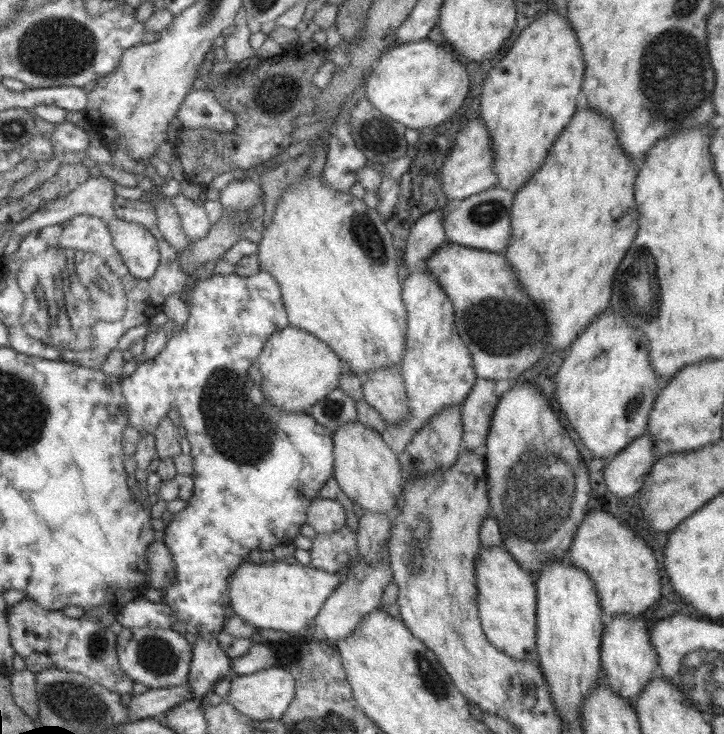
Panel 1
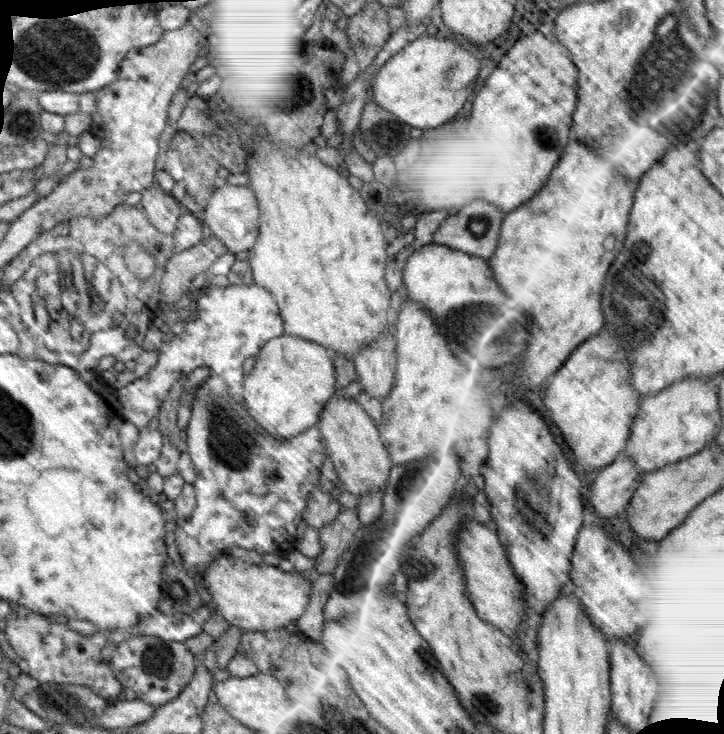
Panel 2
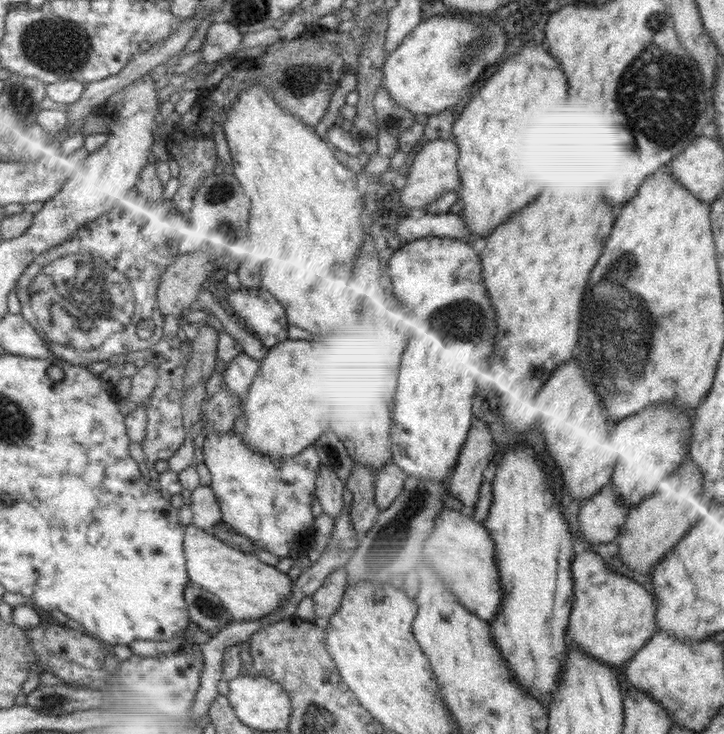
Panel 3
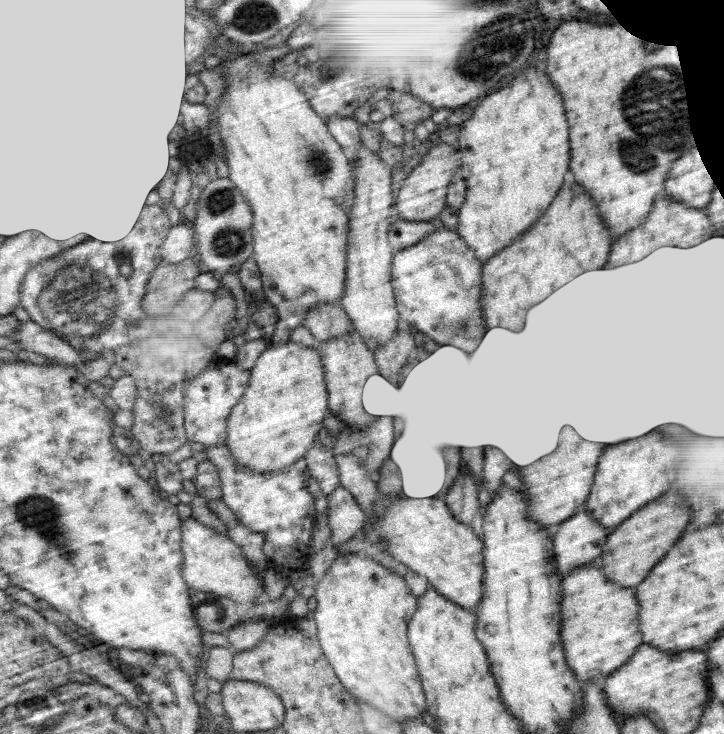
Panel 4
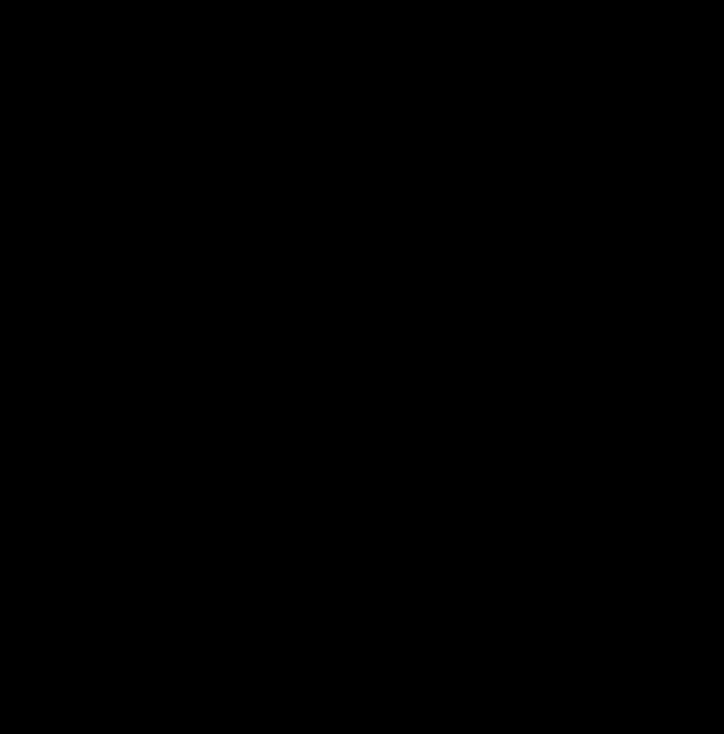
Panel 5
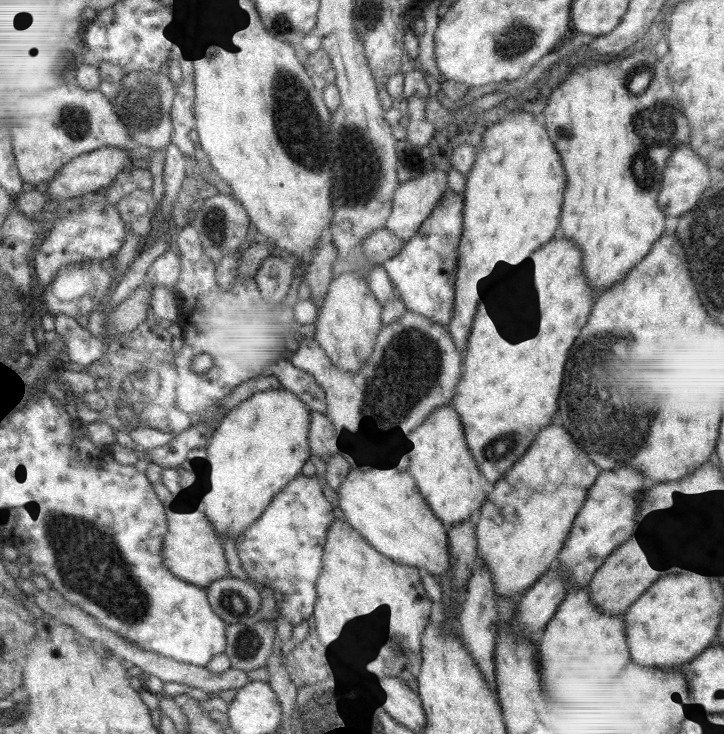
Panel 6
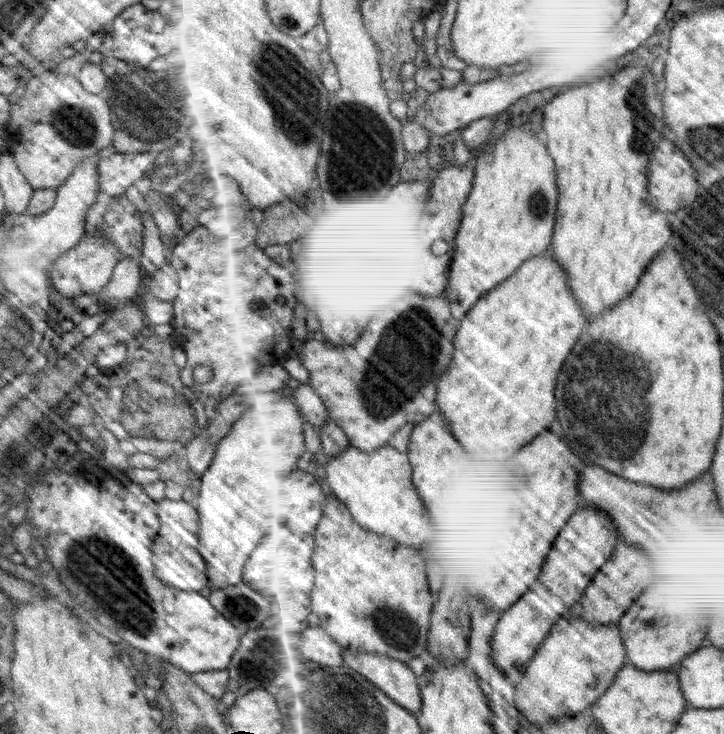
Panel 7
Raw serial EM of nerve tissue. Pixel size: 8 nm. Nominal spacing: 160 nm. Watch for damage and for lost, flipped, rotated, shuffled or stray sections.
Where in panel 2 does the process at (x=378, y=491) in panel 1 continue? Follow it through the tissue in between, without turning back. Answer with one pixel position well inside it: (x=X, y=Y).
(x=352, y=440)

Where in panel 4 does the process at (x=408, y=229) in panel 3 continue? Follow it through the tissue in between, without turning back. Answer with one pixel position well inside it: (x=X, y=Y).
(x=403, y=233)

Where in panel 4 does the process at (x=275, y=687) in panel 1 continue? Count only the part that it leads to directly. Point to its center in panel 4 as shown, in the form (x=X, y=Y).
(x=252, y=708)

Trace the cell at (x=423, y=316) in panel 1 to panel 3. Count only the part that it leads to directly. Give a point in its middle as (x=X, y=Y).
(x=432, y=410)

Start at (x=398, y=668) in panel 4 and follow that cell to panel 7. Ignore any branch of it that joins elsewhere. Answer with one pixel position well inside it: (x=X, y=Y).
(x=372, y=596)

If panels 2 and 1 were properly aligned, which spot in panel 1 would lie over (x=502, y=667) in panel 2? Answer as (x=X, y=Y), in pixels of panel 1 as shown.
(x=499, y=671)

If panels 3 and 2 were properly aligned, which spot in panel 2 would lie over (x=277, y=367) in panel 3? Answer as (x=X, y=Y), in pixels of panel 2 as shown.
(x=268, y=368)

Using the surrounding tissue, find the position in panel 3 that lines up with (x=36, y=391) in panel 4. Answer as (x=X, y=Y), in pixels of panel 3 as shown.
(x=42, y=394)

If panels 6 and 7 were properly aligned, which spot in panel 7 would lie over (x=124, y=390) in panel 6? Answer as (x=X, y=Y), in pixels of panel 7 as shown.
(x=125, y=397)

